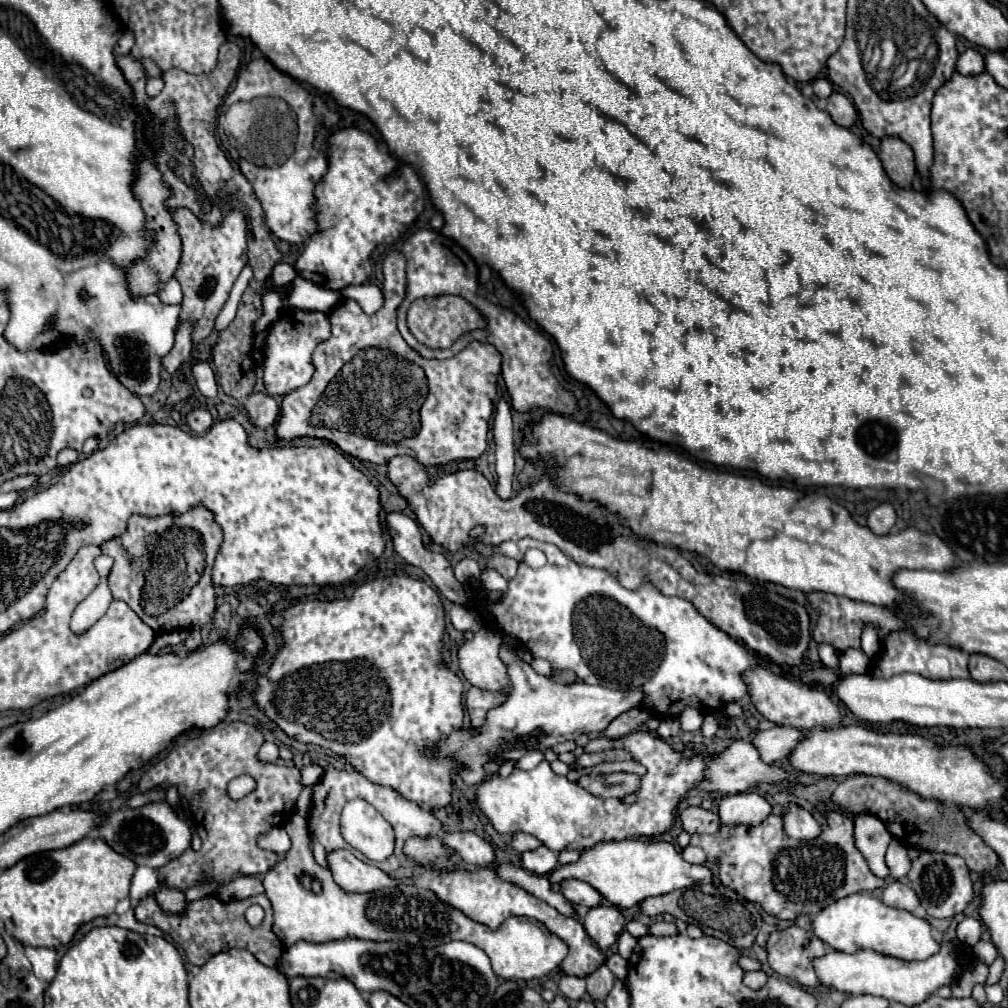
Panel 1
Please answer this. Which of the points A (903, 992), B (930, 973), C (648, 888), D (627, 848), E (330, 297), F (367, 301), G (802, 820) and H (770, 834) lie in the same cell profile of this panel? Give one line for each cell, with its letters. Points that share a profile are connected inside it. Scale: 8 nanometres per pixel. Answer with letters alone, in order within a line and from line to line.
A B
C D
E
F
G
H

